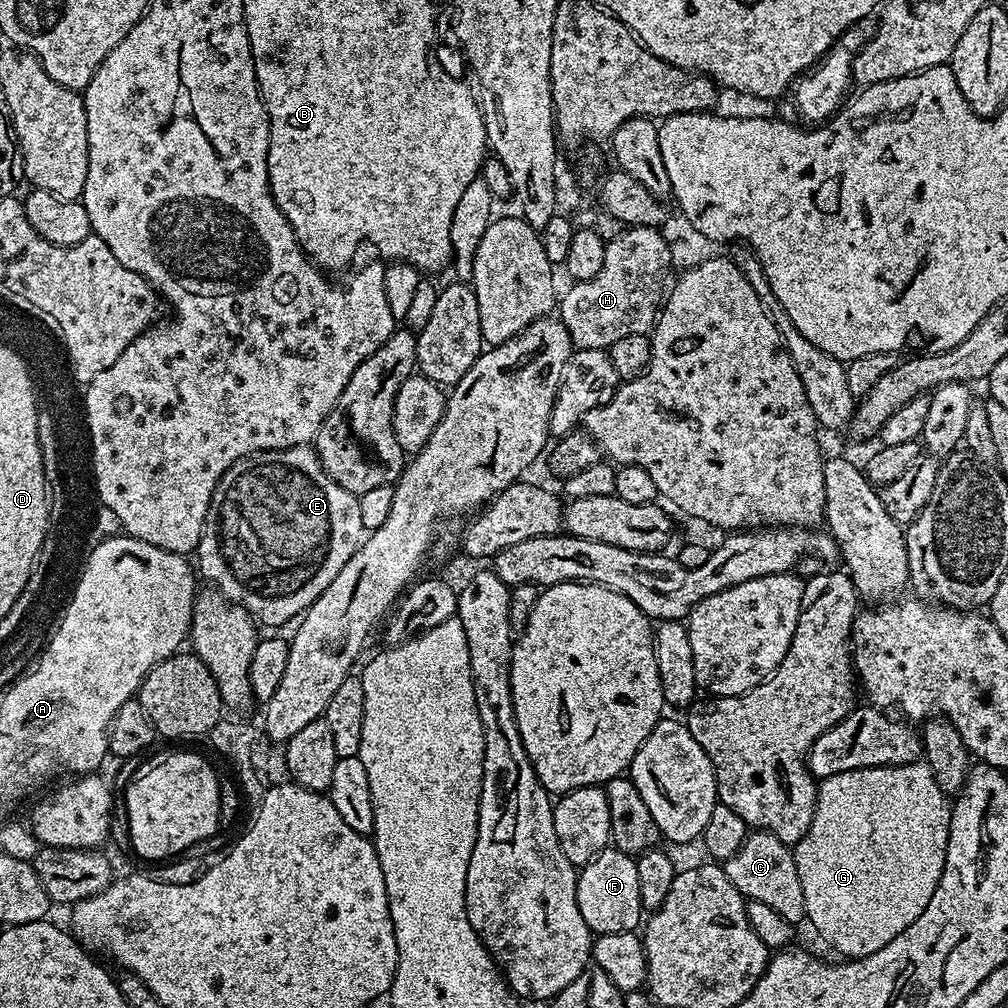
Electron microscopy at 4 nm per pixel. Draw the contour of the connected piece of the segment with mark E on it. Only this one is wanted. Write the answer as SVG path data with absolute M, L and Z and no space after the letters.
M303 444L286 450L254 452L234 462L230 470L222 474L206 510L206 522L194 560L197 560L199 575L203 579L205 576L207 583L229 603L246 609L261 625L274 628L270 630L280 630L287 620L295 621L308 611L322 590L334 582L334 574L350 562L365 536L360 497L338 486L338 482L326 474L316 457L315 447Z

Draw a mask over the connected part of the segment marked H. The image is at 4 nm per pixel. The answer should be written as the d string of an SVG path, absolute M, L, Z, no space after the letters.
M625 227L624 232L606 243L606 259L602 262L602 270L594 274L594 278L577 280L568 293L558 300L558 319L564 323L576 348L608 349L618 338L627 338L630 334L651 333L658 309L662 304L664 275L673 267L670 250L663 240L660 228Z

